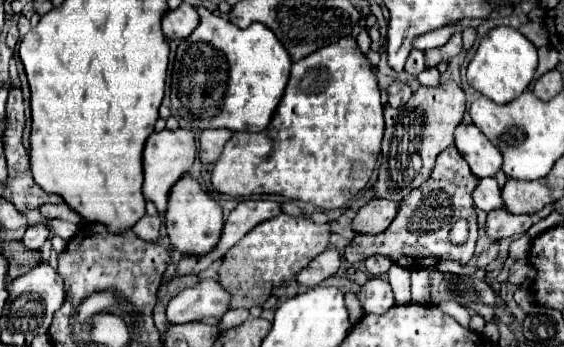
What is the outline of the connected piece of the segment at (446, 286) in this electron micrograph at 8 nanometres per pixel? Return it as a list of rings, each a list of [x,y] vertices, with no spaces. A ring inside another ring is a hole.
[[[436,266],[430,270],[430,296],[432,302],[456,300],[458,304],[472,308],[484,318],[486,323],[494,316],[494,290],[484,282],[466,274],[440,272]]]

